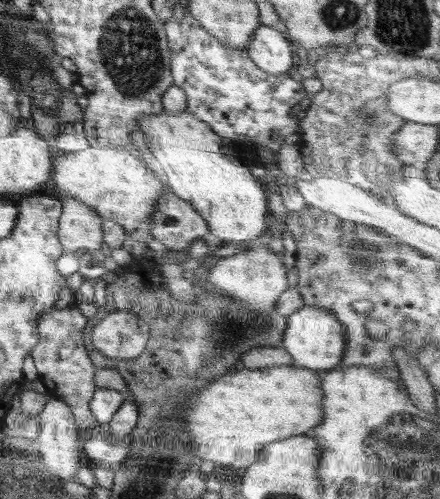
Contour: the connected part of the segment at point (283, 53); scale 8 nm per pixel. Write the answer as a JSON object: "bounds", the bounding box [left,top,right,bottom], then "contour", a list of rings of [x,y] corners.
{"bounds":[247,27,294,76],"contour":[[[259,27],[247,53],[256,67],[272,75],[287,76],[294,66],[294,45],[285,34],[271,27]]]}

